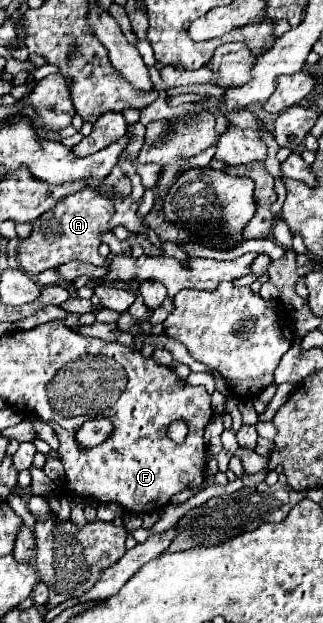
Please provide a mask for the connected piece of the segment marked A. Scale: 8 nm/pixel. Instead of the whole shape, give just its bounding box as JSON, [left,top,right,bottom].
[18,190,114,276]

